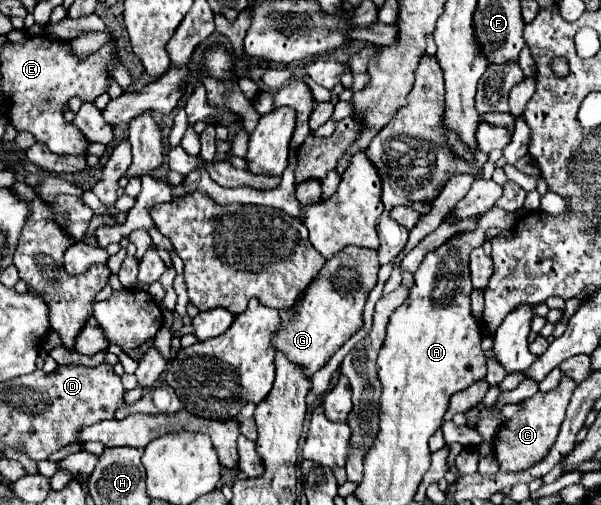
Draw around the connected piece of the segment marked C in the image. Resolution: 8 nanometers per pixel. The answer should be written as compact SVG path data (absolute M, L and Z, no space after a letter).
M562 380L558 388L546 392L546 394L536 392L532 398L522 402L522 410L512 420L508 420L500 426L500 432L494 442L494 450L496 450L494 454L500 462L502 472L522 472L546 458L548 450L552 448L554 440L558 438L560 424L564 420L564 412L568 408L574 388L576 388L574 380Z

